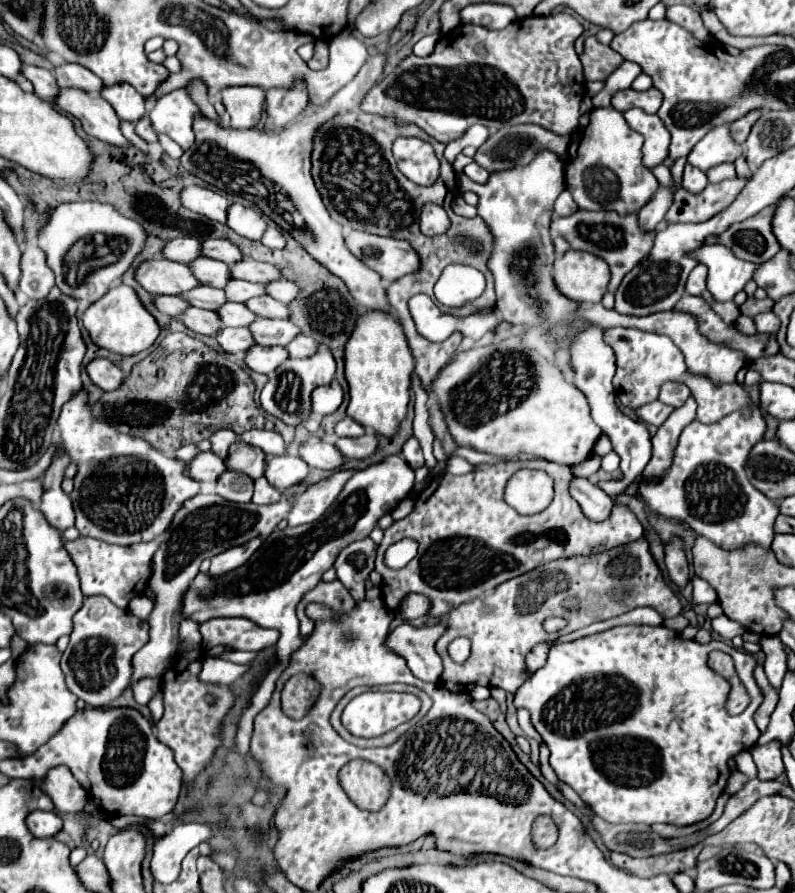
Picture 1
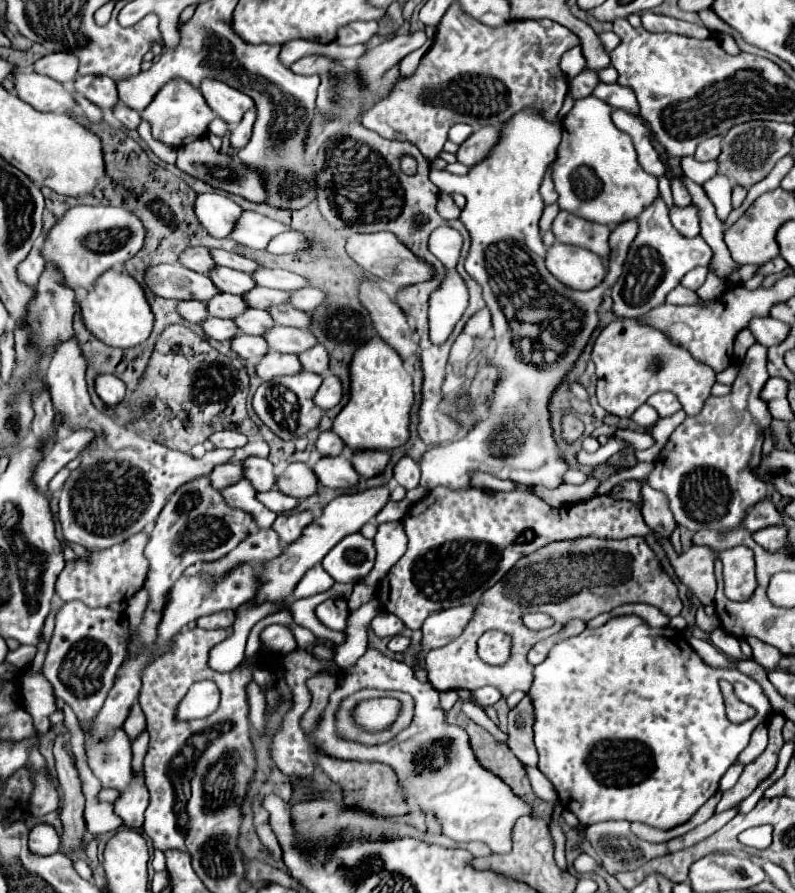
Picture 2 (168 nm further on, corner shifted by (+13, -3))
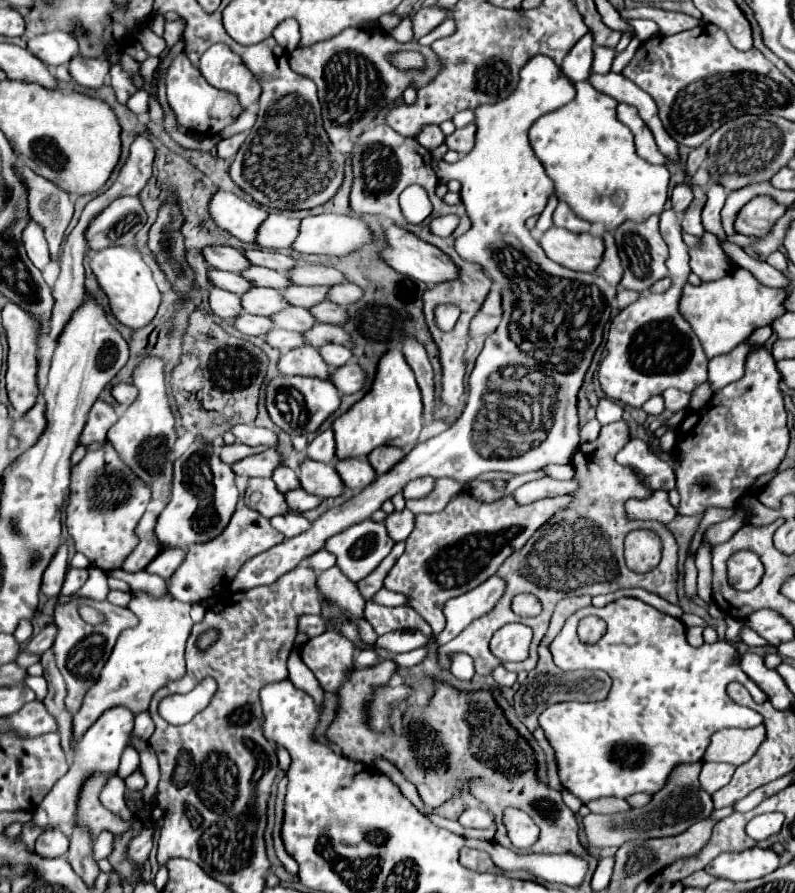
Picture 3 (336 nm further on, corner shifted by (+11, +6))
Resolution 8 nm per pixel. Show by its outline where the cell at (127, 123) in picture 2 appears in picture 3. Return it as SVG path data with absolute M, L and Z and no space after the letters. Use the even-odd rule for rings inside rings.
M115 64L115 66L111 68L109 76L111 76L111 86L113 86L113 90L115 90L117 100L119 100L121 104L125 104L125 102L137 92L137 86L135 86L135 82L133 82L133 74L127 72L127 70L123 70L121 64Z

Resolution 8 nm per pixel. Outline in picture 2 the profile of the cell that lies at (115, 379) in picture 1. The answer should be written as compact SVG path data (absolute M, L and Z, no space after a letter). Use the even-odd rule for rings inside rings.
M101 373L95 377L95 391L101 397L101 401L109 407L123 401L123 397L127 393L125 383L121 379L117 379L115 375L109 375L109 373Z

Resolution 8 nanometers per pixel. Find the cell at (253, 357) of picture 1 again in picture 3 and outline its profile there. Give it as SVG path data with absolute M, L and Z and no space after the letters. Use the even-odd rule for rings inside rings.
M301 346L293 348L279 358L279 370L289 376L315 376L321 380L331 378L331 366L319 354L319 348Z

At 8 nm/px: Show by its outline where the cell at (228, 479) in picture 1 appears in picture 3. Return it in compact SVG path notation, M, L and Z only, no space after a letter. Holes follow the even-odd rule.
M249 478L247 492L245 492L245 504L261 512L265 518L281 516L289 510L289 506L285 504L285 494L277 490L271 478L265 478L265 480Z

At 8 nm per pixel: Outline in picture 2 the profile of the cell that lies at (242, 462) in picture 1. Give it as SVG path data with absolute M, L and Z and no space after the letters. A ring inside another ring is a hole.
M247 457L241 461L241 465L243 465L243 477L251 481L251 485L257 491L267 491L275 487L275 473L269 459Z

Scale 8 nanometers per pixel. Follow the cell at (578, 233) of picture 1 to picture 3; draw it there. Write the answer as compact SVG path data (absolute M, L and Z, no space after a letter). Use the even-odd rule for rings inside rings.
M559 202L555 212L553 212L553 224L559 226L559 228L567 228L571 232L589 232L591 224L573 216L571 208L565 204L565 202Z

